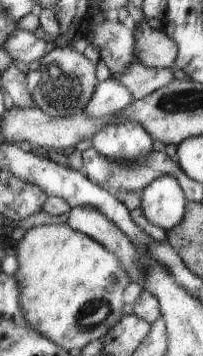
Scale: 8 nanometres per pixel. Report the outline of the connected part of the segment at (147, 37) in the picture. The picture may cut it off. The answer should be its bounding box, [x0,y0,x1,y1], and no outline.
[129,21,178,69]

